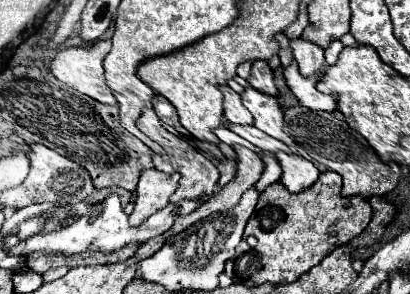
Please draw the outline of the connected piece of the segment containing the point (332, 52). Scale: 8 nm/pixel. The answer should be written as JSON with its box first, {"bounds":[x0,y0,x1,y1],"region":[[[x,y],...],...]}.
{"bounds":[324,41,344,65],"region":[[[332,41],[326,49],[324,49],[324,59],[326,59],[326,63],[328,65],[334,65],[336,61],[338,61],[338,53],[344,49],[344,45],[342,45],[342,41]]]}

